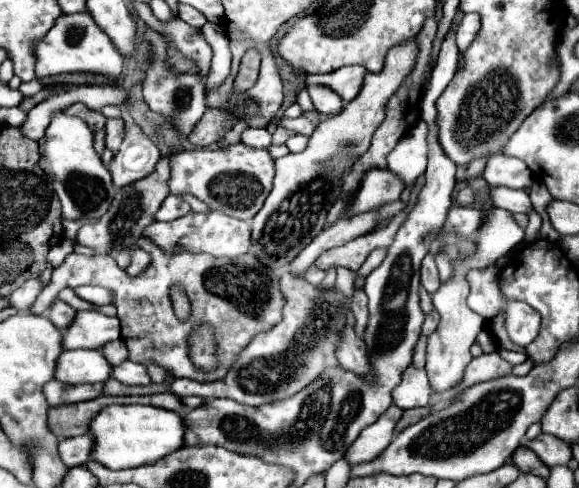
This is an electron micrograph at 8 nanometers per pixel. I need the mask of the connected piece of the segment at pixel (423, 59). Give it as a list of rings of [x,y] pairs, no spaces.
[[[431,16],[431,18],[427,18],[423,22],[421,32],[415,36],[415,38],[419,38],[419,62],[415,64],[415,70],[411,70],[411,74],[405,78],[403,86],[399,86],[399,90],[387,100],[383,124],[375,130],[369,150],[359,158],[359,162],[355,162],[355,166],[353,166],[353,170],[349,174],[365,174],[367,170],[373,170],[373,168],[387,168],[387,156],[389,156],[389,152],[395,148],[395,144],[399,142],[399,138],[403,138],[409,132],[409,128],[419,120],[421,84],[423,84],[423,78],[425,78],[425,74],[429,72],[429,66],[431,66],[429,52],[431,52],[431,42],[435,38],[435,32],[437,32],[437,20]]]

